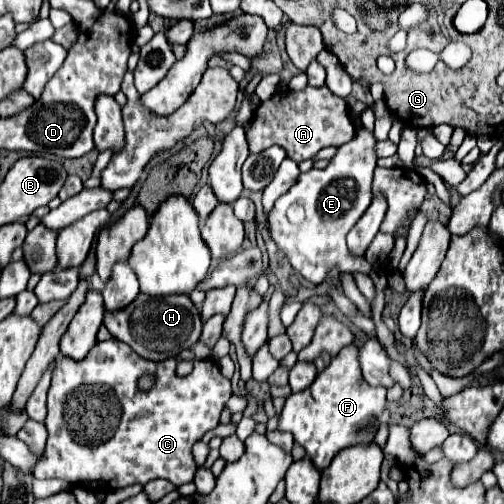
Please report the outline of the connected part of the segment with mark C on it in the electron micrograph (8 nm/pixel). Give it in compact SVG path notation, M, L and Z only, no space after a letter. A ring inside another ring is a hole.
M117 339L97 343L81 361L59 357L55 361L53 379L47 393L47 449L35 465L35 479L63 479L71 485L81 485L97 493L111 493L133 483L145 485L159 477L175 483L177 487L193 481L197 465L193 461L191 447L209 429L219 425L219 415L231 397L231 383L221 375L219 365L211 359L193 359L191 375L177 377L175 365L181 359L193 359L191 351L181 351L177 357L163 363L147 363L147 359L135 355L127 343ZM143 375L153 375L157 381L147 391L139 389L139 379Z

